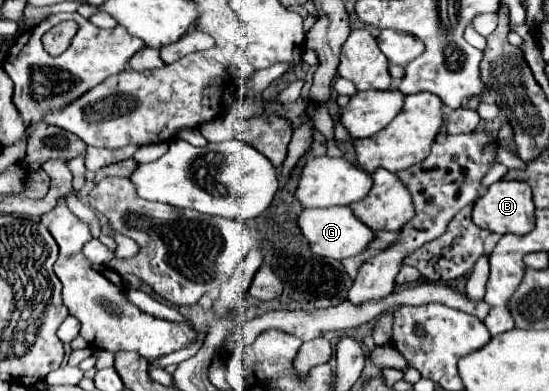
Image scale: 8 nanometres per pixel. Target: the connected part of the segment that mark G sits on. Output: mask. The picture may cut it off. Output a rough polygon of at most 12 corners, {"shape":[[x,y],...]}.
{"shape":[[350,207],[304,209],[302,235],[320,257],[360,255],[372,241]]}

